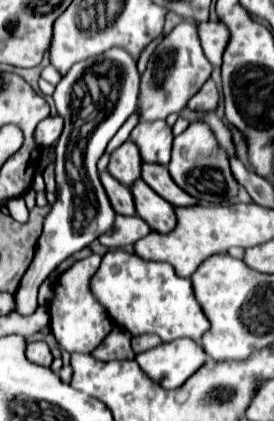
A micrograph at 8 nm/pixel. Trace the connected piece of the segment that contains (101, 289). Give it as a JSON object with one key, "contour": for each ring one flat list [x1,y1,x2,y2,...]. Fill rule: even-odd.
{"contour":[[108,250,102,256,100,268,90,278,90,292,114,322,132,336,156,334,162,342,176,338,192,338,198,342,208,330,208,318,192,296,190,280,176,276,174,268,166,262,148,262,126,250]]}

